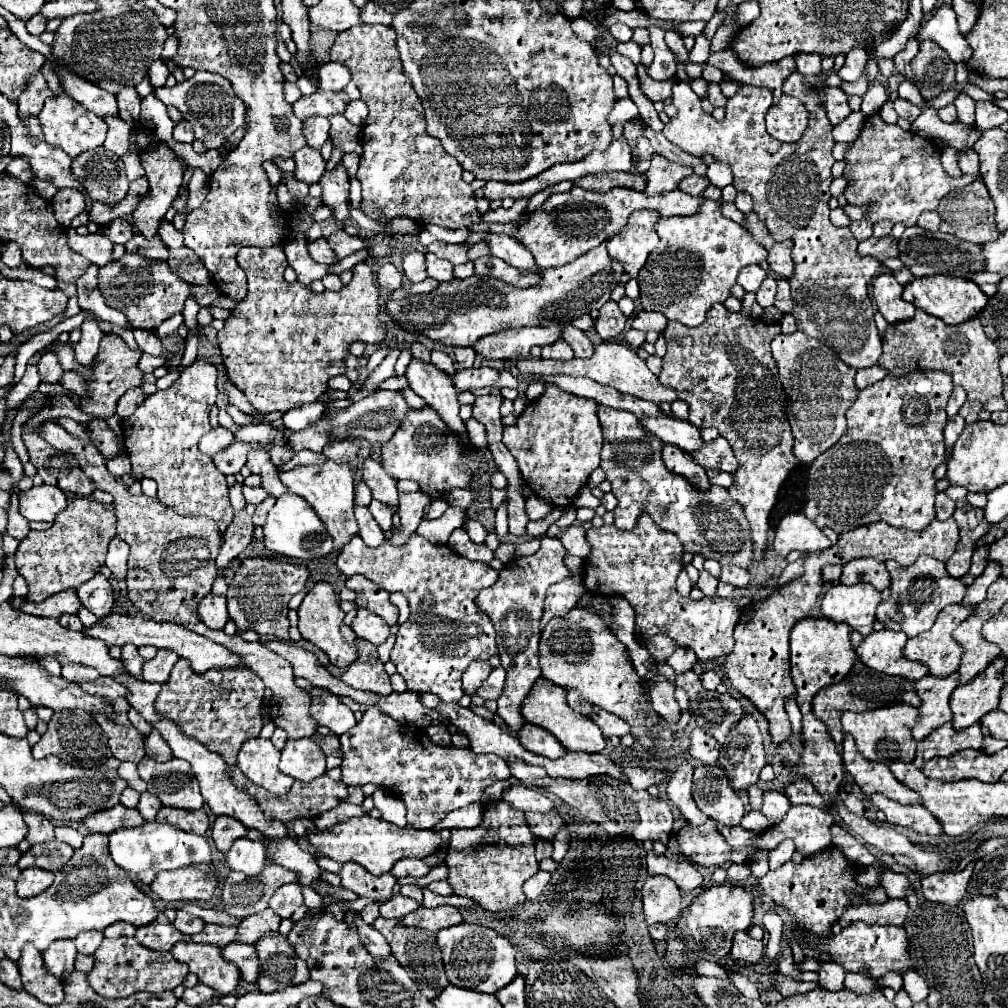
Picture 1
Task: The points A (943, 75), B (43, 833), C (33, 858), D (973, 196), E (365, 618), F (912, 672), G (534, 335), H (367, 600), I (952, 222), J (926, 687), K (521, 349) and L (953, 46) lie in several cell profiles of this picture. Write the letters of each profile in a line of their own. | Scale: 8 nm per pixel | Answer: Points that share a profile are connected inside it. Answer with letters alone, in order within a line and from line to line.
A
B
C
D I
E
F
G K
H
J
L

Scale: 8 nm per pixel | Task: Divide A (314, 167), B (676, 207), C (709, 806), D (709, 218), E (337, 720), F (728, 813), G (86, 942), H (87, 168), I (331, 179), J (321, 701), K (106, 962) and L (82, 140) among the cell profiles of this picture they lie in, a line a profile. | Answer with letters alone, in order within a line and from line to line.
A
B
C F
D
E J
G
H
I
K
L

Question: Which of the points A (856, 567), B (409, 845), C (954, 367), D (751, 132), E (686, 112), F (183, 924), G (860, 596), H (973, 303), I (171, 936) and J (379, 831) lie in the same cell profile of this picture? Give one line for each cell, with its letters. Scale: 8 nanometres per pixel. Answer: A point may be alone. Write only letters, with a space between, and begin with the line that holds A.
A
B J
C
D E
F
G
H
I

